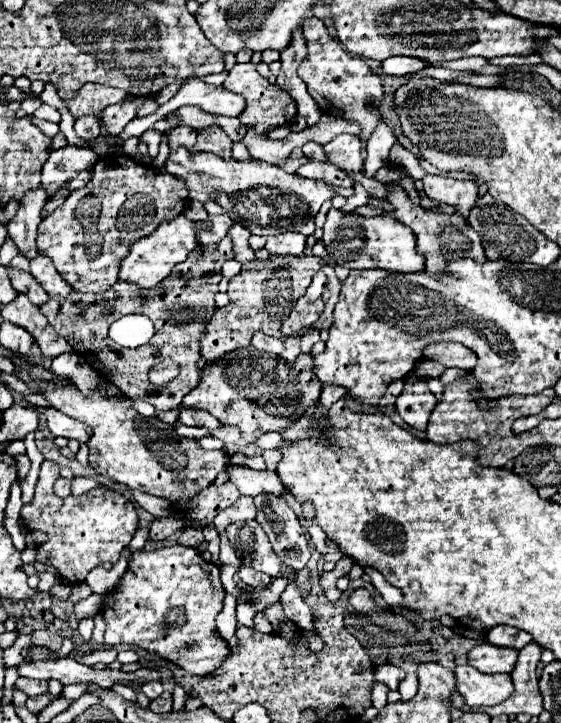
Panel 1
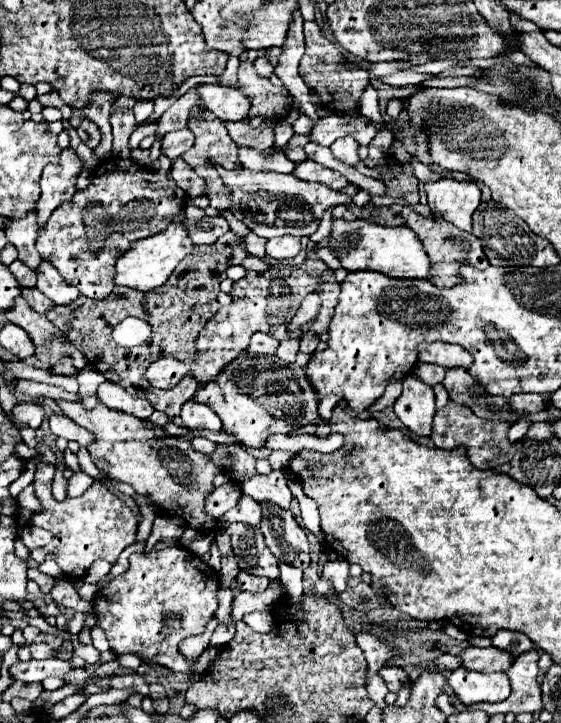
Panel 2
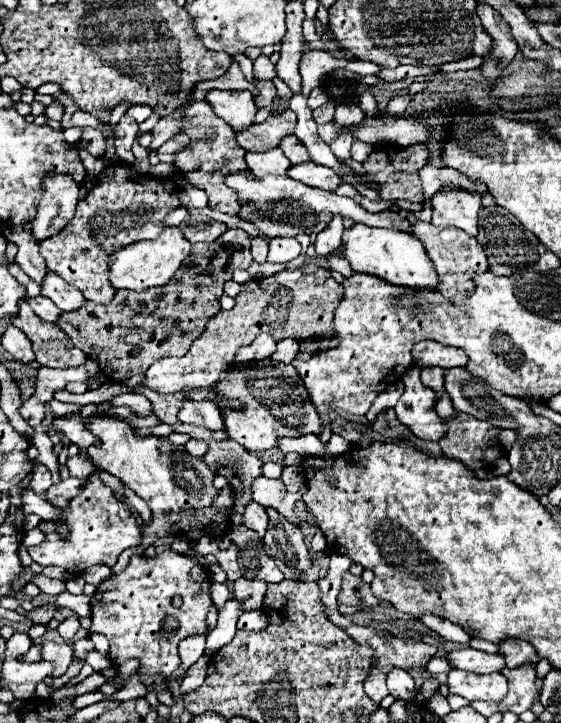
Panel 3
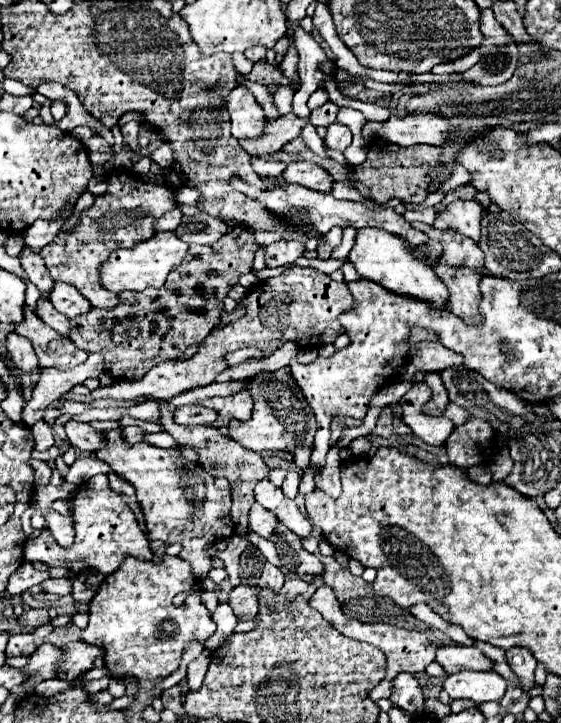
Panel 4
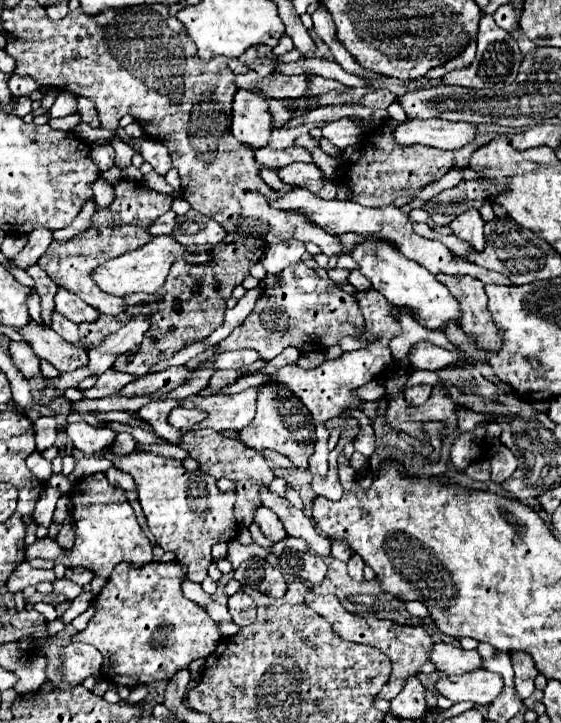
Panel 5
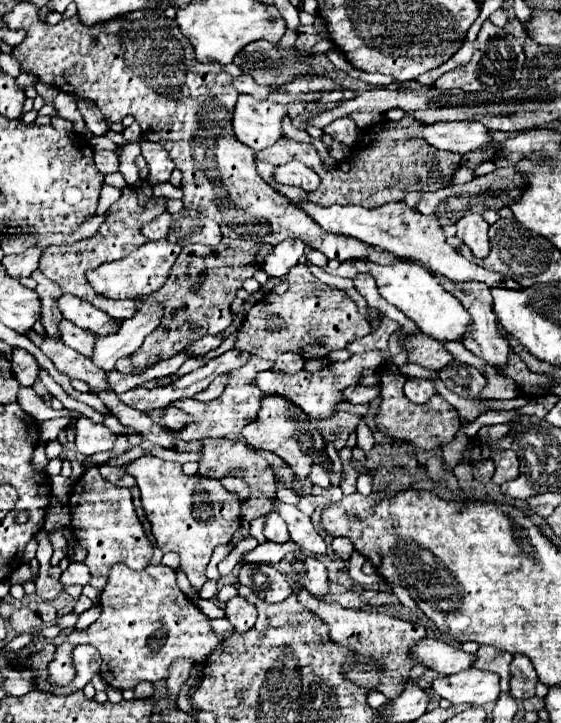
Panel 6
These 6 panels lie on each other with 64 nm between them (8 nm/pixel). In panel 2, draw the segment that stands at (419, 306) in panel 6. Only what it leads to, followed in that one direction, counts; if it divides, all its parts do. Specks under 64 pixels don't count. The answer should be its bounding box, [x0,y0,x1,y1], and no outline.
[330,220,430,280]

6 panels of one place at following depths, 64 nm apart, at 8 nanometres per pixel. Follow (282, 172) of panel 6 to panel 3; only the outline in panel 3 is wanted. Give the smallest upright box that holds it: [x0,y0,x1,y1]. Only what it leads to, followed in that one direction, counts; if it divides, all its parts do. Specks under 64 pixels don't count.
[286,162,342,190]

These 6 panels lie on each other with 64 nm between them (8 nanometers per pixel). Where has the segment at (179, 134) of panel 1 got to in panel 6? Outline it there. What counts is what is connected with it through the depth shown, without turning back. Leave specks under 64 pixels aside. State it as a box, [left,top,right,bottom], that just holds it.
[140,140,174,186]

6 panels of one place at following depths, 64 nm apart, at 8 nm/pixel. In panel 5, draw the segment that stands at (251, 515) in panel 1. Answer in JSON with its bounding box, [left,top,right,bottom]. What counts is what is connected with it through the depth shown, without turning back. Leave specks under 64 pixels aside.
[254,508,286,542]

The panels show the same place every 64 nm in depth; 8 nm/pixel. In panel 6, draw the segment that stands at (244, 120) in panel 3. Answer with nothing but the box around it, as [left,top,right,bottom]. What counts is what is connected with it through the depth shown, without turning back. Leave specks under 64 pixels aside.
[234,96,288,150]

